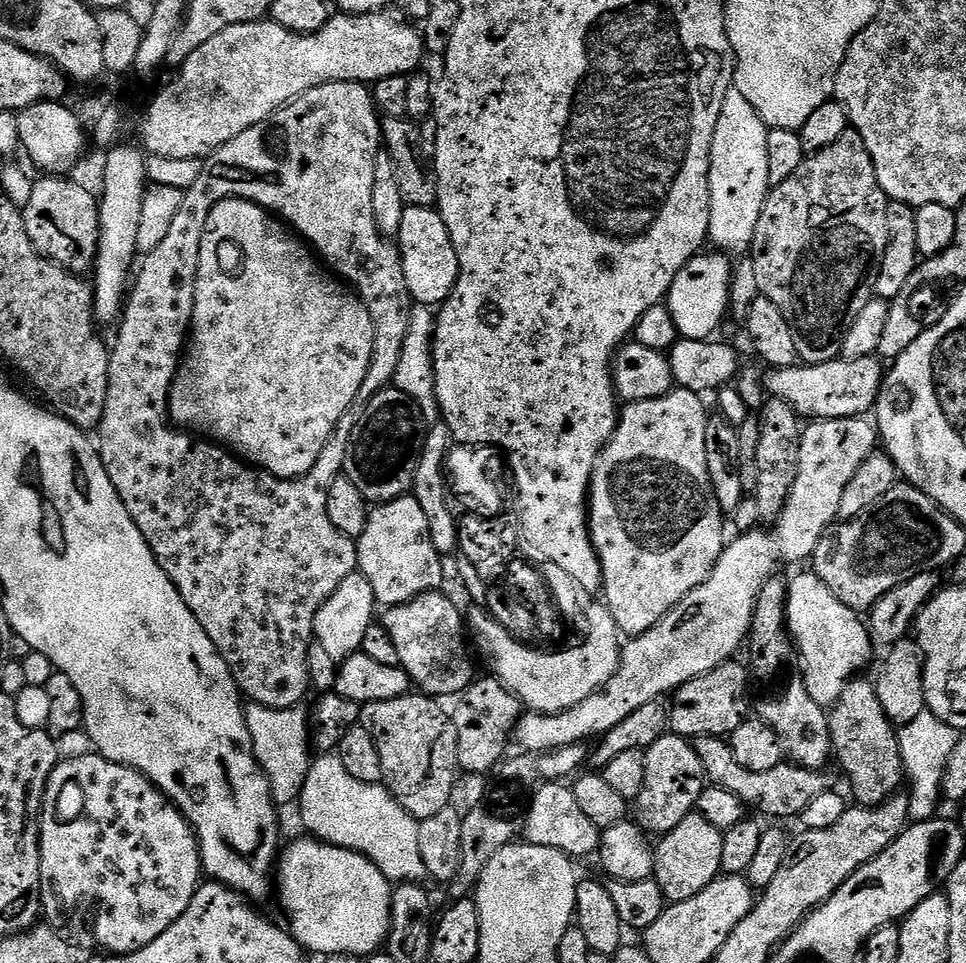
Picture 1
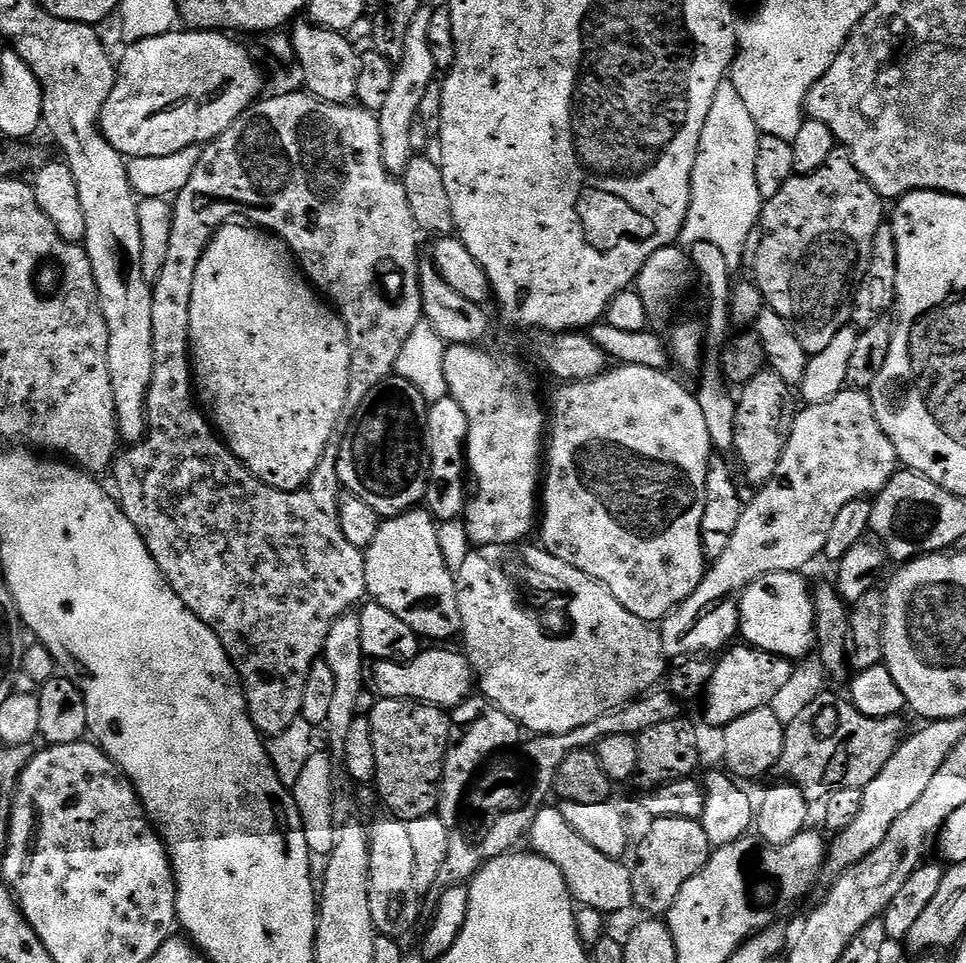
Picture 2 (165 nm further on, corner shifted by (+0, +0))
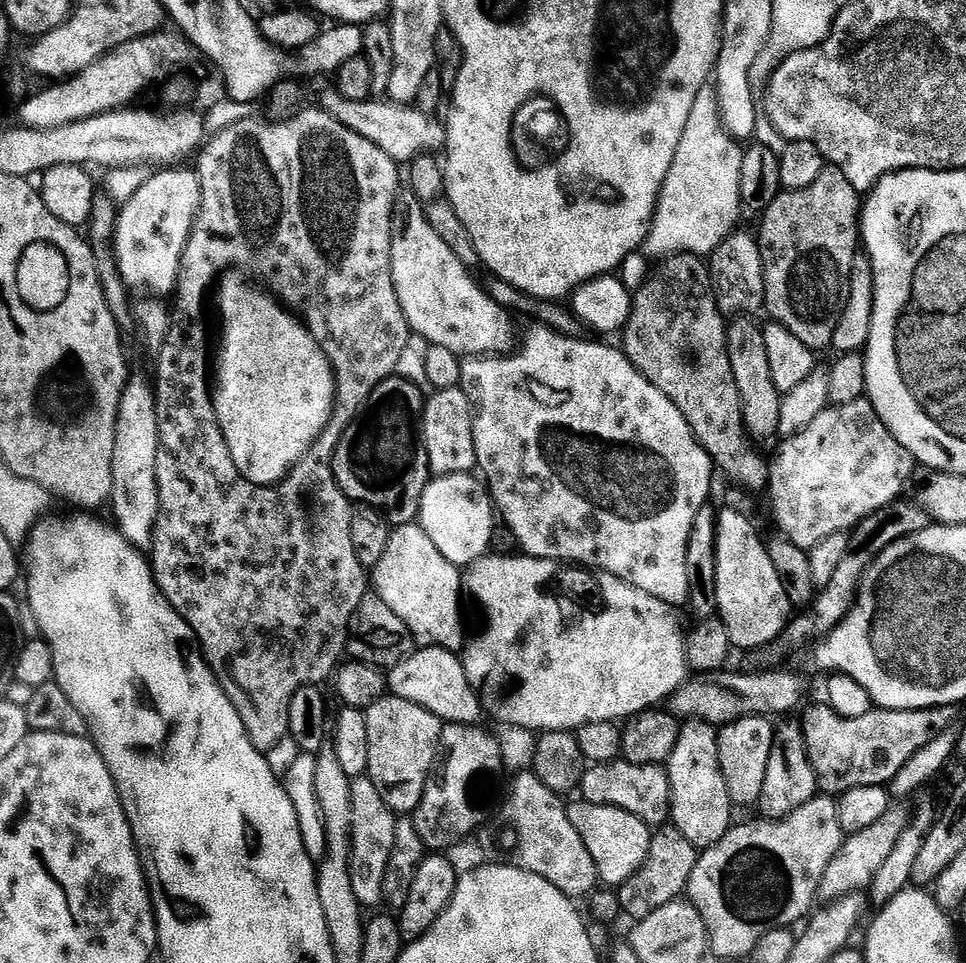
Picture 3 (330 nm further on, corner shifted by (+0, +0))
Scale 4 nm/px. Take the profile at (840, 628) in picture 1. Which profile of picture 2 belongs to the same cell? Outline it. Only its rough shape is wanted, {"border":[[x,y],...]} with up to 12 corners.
{"border":[[771,572],[740,596],[743,643],[805,659],[814,648],[812,588]]}

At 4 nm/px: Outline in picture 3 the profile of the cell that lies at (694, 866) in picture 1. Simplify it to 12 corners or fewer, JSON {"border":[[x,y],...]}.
{"border":[[678,829],[652,837],[644,865],[619,885],[629,921],[687,893],[698,849]]}

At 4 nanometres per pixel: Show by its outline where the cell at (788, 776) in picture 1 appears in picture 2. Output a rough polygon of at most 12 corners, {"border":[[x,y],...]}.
{"border":[[824,690],[778,772],[809,802],[861,791],[905,739]]}

